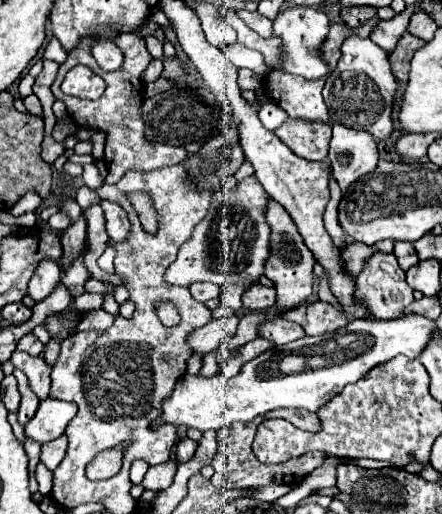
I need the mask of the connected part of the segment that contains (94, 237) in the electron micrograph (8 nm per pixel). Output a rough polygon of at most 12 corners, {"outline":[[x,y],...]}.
{"outline":[[99,206],[85,210],[89,252],[85,266],[93,278],[123,286],[121,276],[99,268],[97,258],[109,246]]}

